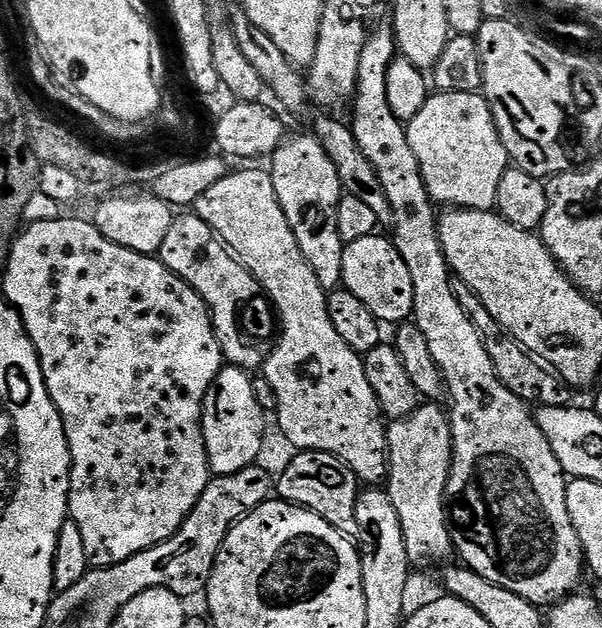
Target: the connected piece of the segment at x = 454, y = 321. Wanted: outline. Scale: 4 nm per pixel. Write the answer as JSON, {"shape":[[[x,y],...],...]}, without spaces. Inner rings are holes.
{"shape":[[[384,27],[377,31],[375,28],[369,34],[362,57],[358,59],[356,98],[350,104],[350,126],[362,153],[366,153],[366,161],[370,161],[374,173],[378,175],[378,185],[382,185],[386,201],[390,203],[390,238],[402,261],[406,261],[410,281],[414,284],[412,319],[426,337],[430,357],[434,357],[434,365],[438,365],[444,378],[447,402],[452,402],[452,468],[446,496],[451,511],[452,546],[458,559],[460,555],[459,562],[463,566],[486,577],[486,581],[494,581],[494,585],[502,585],[502,589],[510,589],[510,593],[544,609],[567,599],[579,588],[576,586],[580,578],[586,575],[584,550],[566,509],[568,483],[562,465],[558,465],[558,457],[554,457],[554,449],[550,449],[550,441],[546,441],[529,404],[514,397],[514,393],[502,385],[474,321],[470,321],[466,309],[462,309],[462,305],[458,305],[458,297],[454,297],[454,276],[440,244],[437,208],[422,181],[418,157],[414,157],[414,149],[410,149],[405,124],[399,123],[394,113],[390,113],[390,101],[386,98],[386,73],[397,55],[396,37],[389,28],[388,31]]]}

